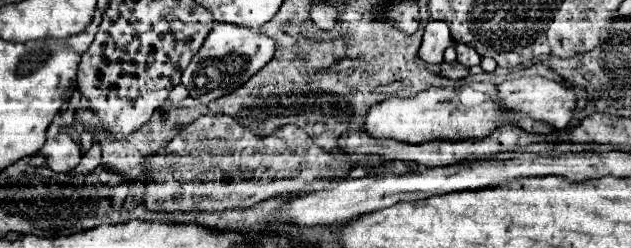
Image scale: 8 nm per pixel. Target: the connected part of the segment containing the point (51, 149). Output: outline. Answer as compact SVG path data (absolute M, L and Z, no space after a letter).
M64 132L46 140L40 154L46 158L46 166L54 172L70 172L74 166L78 166L82 156L78 144Z

